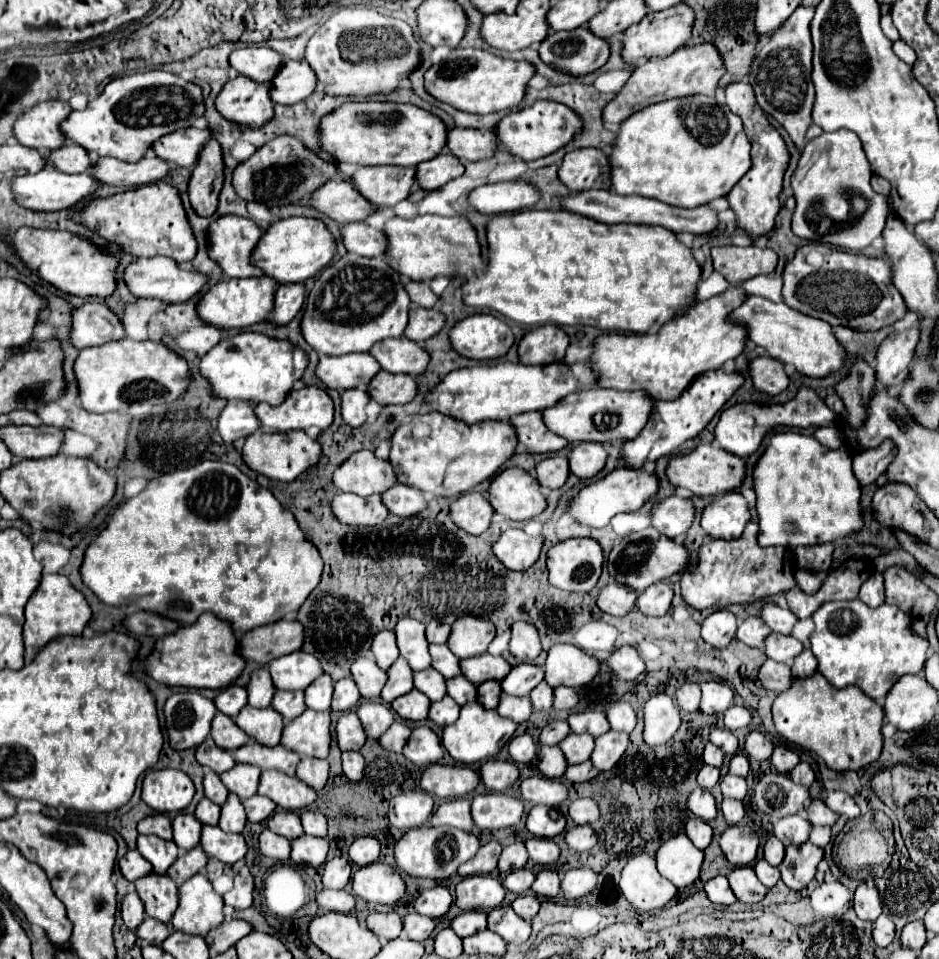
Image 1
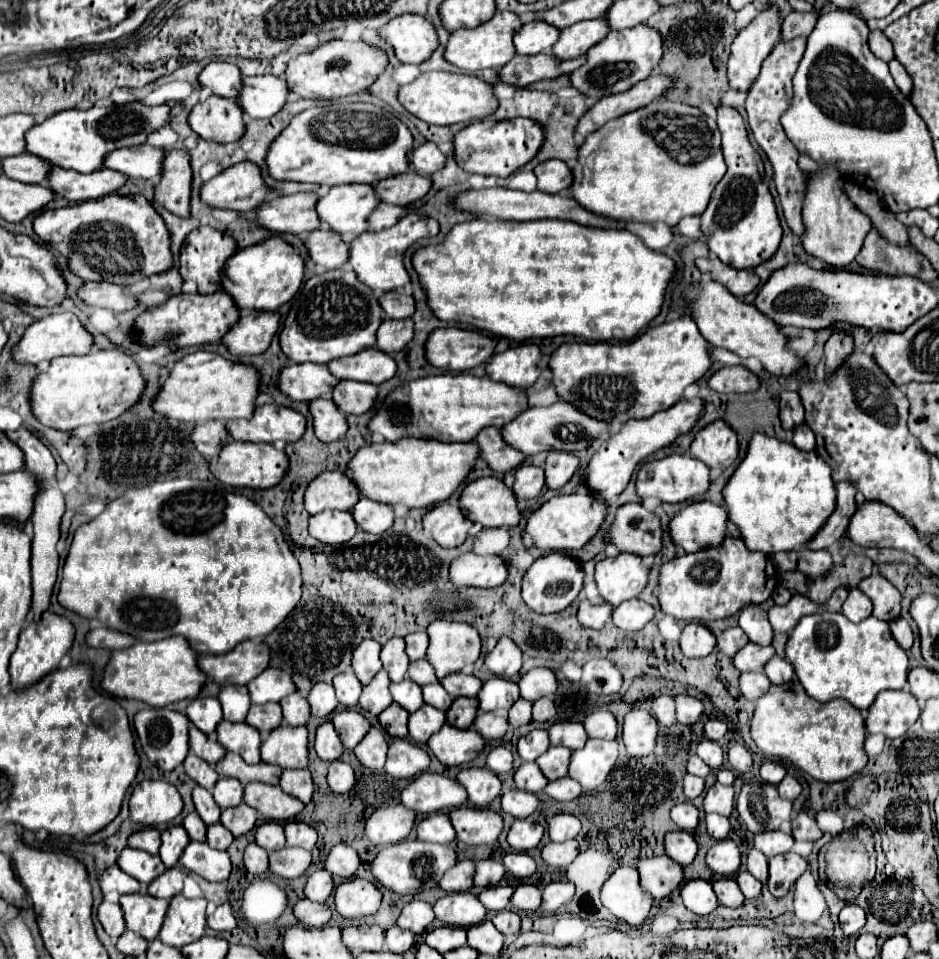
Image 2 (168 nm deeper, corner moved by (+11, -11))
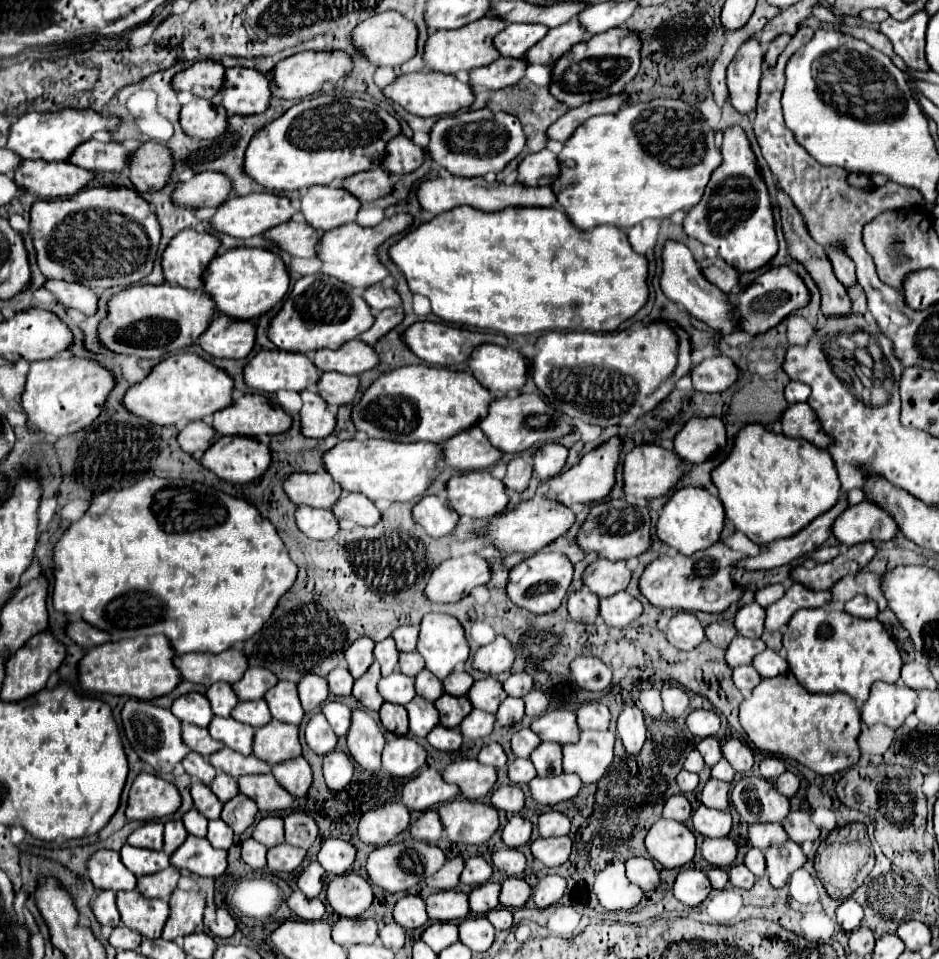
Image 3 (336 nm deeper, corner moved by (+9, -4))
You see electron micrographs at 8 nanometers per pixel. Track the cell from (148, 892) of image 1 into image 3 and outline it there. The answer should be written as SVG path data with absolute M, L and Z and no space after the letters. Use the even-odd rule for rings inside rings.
M138 890L118 892L116 904L124 926L140 932L144 938L156 940L162 934L170 906L160 898L144 898Z

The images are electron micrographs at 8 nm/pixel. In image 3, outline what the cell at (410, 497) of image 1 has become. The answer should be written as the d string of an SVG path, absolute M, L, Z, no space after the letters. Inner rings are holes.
M346 494L332 506L332 512L338 520L354 520L360 526L374 526L382 520L382 512L372 500L362 494Z

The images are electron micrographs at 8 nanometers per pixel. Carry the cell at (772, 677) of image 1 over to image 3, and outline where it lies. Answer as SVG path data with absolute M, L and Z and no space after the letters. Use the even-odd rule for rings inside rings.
M740 666L732 670L732 680L740 690L754 690L762 678L754 666Z

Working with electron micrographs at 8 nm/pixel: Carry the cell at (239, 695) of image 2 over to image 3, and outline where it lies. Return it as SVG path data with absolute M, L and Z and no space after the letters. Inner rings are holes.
M216 682L216 684L212 684L212 686L206 690L206 698L208 698L210 704L212 704L212 712L214 712L216 716L224 716L224 718L228 718L230 712L232 712L232 710L238 706L238 702L240 702L228 682Z

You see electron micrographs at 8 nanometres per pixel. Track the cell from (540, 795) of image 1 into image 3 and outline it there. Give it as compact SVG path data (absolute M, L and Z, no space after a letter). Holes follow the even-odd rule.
M512 784L500 786L492 794L492 806L498 810L504 810L504 812L518 814L524 808L524 802L526 802L526 796L520 786L512 786Z

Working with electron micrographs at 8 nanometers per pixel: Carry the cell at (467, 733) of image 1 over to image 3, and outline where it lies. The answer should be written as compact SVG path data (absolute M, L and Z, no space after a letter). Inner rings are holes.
M436 726L426 738L436 750L460 750L462 748L462 734L460 728L444 728Z

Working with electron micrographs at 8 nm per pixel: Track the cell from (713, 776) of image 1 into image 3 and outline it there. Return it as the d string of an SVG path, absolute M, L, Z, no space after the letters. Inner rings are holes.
M680 770L676 780L678 780L678 786L680 786L682 792L692 792L698 786L698 774L692 774L692 772L686 772L686 770Z

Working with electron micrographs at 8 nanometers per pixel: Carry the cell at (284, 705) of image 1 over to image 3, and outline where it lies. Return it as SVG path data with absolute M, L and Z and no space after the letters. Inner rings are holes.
M254 700L254 702L240 702L236 710L232 710L232 718L250 724L254 728L262 728L272 720L272 714L268 710L266 700Z

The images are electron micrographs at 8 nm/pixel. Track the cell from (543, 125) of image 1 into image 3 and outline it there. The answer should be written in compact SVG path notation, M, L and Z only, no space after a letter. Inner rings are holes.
M488 108L482 110L468 110L458 116L440 118L432 132L428 154L434 162L442 168L452 172L454 176L486 176L488 172L502 172L510 160L514 160L526 144L522 124L516 116L504 112L490 112Z

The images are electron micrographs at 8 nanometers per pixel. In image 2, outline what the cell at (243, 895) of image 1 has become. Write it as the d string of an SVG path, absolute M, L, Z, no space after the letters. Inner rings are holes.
M228 903L220 905L210 917L208 917L208 927L214 931L232 931L236 927L236 919L232 915L232 909Z

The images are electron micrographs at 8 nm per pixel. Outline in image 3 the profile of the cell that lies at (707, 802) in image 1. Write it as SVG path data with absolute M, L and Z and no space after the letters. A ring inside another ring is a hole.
M678 794L678 796L672 796L666 800L664 818L676 820L676 822L686 822L690 816L692 816L692 806L684 794Z

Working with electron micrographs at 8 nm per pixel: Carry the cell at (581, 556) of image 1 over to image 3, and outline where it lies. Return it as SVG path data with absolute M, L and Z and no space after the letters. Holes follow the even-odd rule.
M536 552L534 556L530 556L528 560L522 560L520 564L516 564L510 570L508 596L520 608L526 608L534 614L548 614L562 604L562 600L564 600L564 596L570 588L572 576L574 576L574 566L572 566L572 562L568 560L566 554Z

